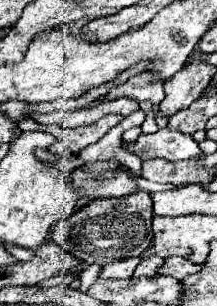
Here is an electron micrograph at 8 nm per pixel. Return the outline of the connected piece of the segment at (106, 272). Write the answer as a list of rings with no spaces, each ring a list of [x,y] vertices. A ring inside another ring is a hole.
[[[129,258],[129,260],[109,264],[103,268],[99,278],[131,278],[135,268],[139,266],[139,262],[141,262],[141,258]]]

